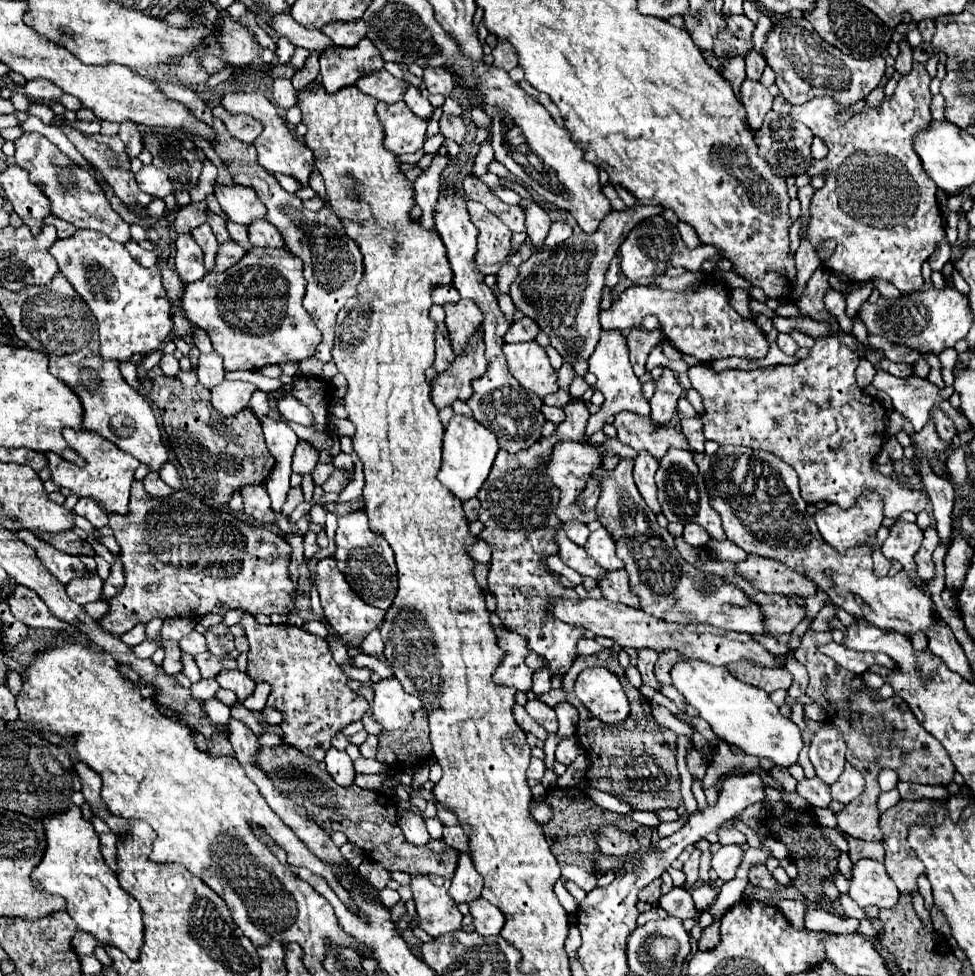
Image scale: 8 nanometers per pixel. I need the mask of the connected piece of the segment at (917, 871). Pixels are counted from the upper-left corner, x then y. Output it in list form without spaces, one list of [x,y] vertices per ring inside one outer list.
[[[924,798],[920,802],[898,802],[896,806],[892,806],[890,810],[886,810],[880,816],[880,830],[884,834],[882,844],[884,844],[884,850],[886,850],[884,866],[886,866],[888,876],[894,880],[896,888],[900,890],[900,894],[914,894],[918,890],[918,876],[924,872],[924,866],[922,866],[920,858],[916,856],[916,852],[906,842],[908,826],[910,824],[920,824],[920,822],[928,822],[930,826],[934,826],[936,822],[942,822],[942,818],[944,818],[942,806],[938,802],[932,804],[932,800],[928,800],[928,798]]]

